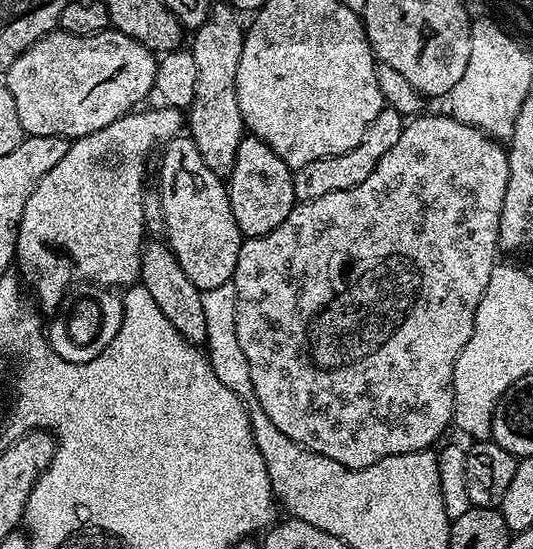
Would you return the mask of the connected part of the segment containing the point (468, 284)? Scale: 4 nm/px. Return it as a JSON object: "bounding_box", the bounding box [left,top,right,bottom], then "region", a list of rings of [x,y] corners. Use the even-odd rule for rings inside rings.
{"bounding_box":[232,112,508,470],"region":[[[426,112],[411,117],[403,125],[400,140],[384,152],[368,180],[344,192],[328,192],[328,196],[320,196],[320,200],[298,202],[292,212],[288,212],[288,220],[284,220],[280,228],[272,228],[272,232],[259,238],[245,239],[232,279],[236,288],[236,337],[240,339],[244,356],[248,356],[254,401],[268,412],[268,420],[272,420],[288,440],[320,456],[328,456],[328,460],[336,460],[336,464],[363,470],[376,464],[376,460],[384,460],[384,456],[429,450],[446,429],[451,429],[456,360],[472,336],[476,308],[480,308],[484,288],[488,288],[488,276],[492,276],[497,259],[494,257],[500,254],[498,229],[507,188],[508,153],[501,141],[468,123],[462,123],[449,113]]]}

